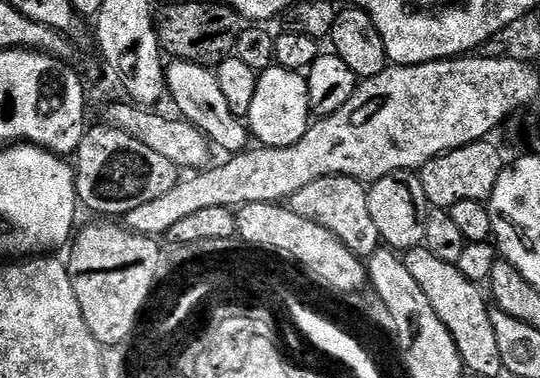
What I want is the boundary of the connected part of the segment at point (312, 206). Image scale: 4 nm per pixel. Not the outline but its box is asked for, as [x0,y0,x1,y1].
[290,176,381,260]

